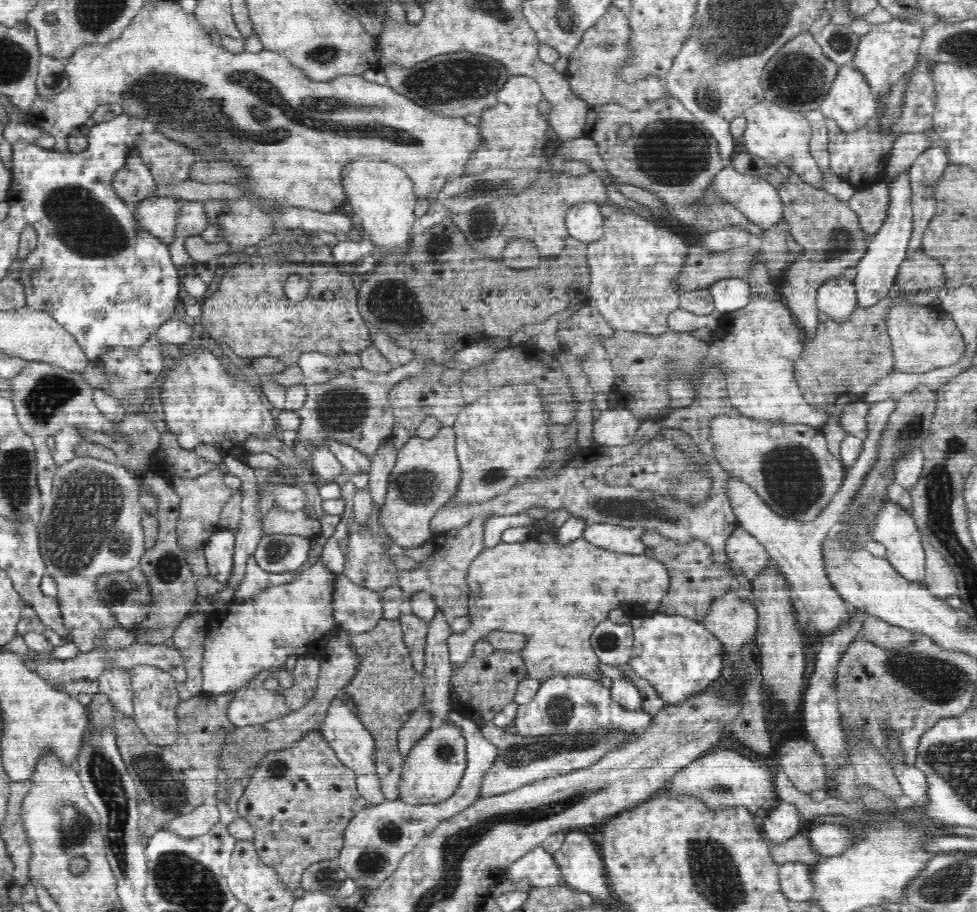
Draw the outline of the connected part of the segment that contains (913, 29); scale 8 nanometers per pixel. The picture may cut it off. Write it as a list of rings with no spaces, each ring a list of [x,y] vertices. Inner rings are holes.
[[[892,19],[871,26],[869,32],[861,36],[851,66],[864,73],[875,99],[878,94],[890,92],[890,86],[916,66],[923,34],[922,26],[917,23]]]

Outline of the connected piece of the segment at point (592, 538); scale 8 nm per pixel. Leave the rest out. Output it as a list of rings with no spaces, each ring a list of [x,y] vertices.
[[[590,523],[584,529],[583,537],[589,544],[612,552],[642,554],[645,552],[639,531],[614,523]]]

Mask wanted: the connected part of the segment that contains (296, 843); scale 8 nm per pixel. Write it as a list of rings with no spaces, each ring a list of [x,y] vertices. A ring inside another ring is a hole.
[[[310,731],[308,734],[304,735],[299,742],[296,742],[292,749],[285,749],[284,751],[279,751],[278,753],[271,753],[260,761],[260,765],[256,768],[256,773],[253,775],[251,782],[246,786],[240,801],[238,802],[237,817],[244,818],[248,823],[252,825],[254,829],[254,841],[255,849],[260,860],[268,866],[271,866],[280,874],[283,882],[289,887],[302,888],[302,874],[303,870],[306,870],[308,866],[314,864],[314,862],[320,862],[328,859],[336,859],[340,854],[344,844],[344,830],[347,830],[348,824],[356,817],[356,814],[362,813],[369,804],[364,801],[361,794],[357,791],[357,785],[355,784],[355,773],[349,770],[343,762],[340,762],[339,758],[335,754],[335,751],[329,746],[327,740],[324,739],[322,733],[316,731]]]

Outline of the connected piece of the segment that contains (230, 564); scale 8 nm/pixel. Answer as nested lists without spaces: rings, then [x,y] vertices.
[[[220,528],[210,536],[204,549],[209,575],[221,582],[222,585],[226,585],[231,578],[232,568],[235,566],[234,530]]]

